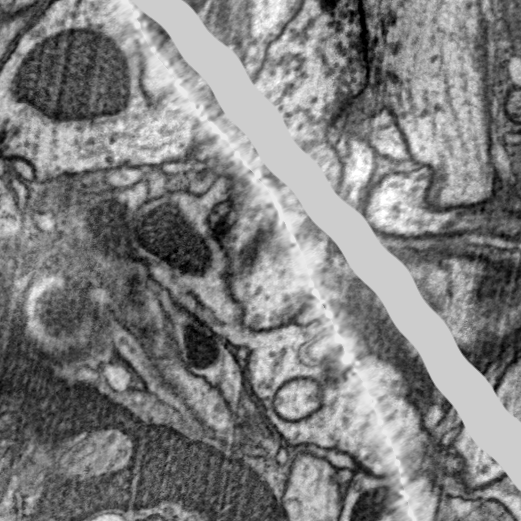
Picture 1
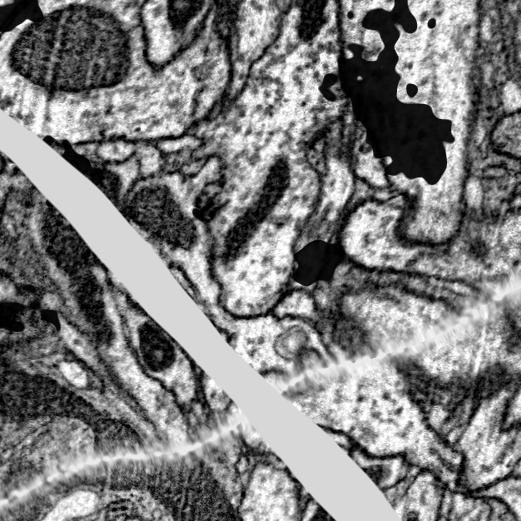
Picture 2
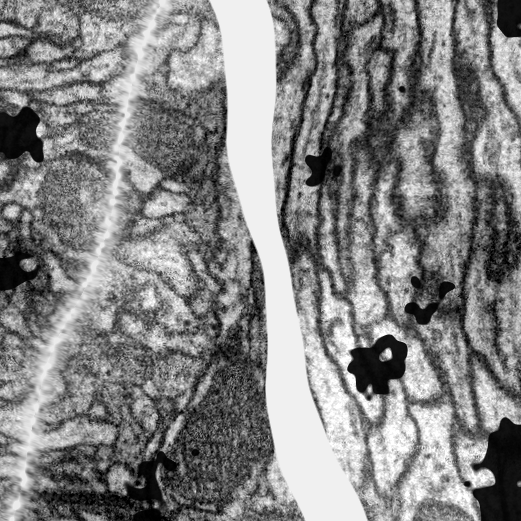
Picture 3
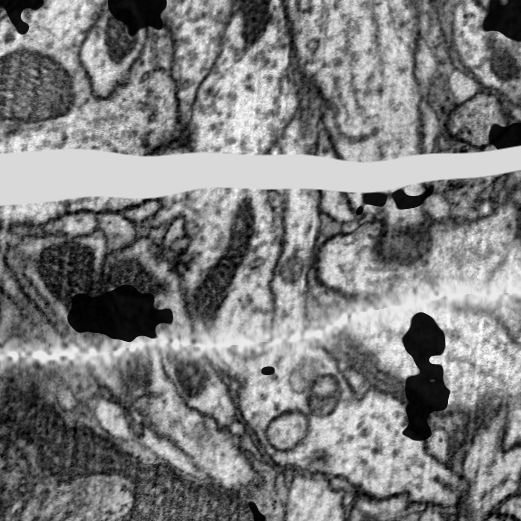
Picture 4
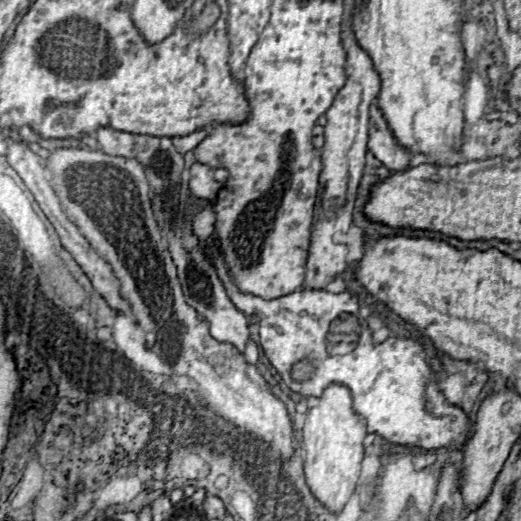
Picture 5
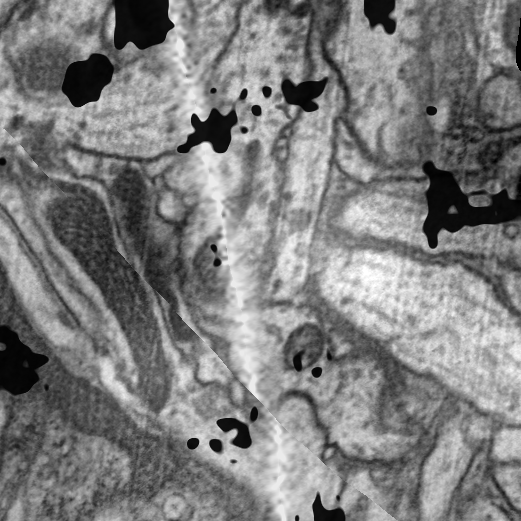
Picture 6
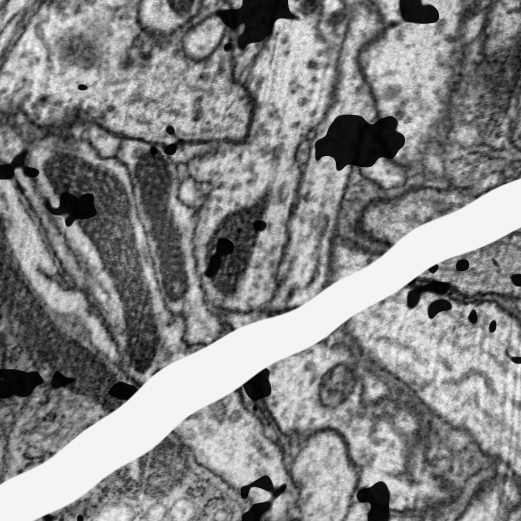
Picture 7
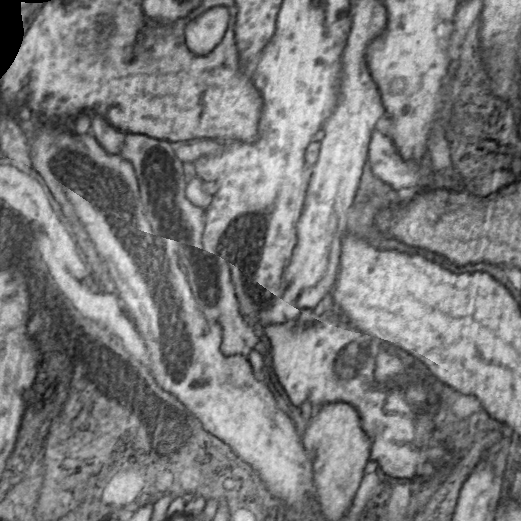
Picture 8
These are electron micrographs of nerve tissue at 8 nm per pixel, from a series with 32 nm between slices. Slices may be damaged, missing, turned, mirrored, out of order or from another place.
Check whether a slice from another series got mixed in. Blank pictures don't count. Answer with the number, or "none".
3

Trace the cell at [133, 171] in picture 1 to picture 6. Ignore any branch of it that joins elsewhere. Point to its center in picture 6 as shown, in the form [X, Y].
[82, 164]

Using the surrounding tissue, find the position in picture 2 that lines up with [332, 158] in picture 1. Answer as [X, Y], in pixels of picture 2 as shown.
[312, 177]

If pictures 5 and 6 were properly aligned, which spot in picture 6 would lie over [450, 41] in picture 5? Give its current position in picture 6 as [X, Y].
[417, 55]

